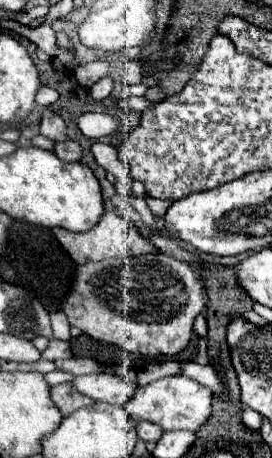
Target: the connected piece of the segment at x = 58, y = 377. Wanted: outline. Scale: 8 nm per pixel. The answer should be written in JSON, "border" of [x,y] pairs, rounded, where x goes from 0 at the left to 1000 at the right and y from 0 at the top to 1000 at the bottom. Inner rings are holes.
{"border":[[[202,808],[202,812],[180,812],[165,821],[165,830],[173,830],[180,843],[210,843],[210,838],[232,838],[232,834],[261,834],[261,825],[268,825],[268,817],[232,812],[232,808]]]}

